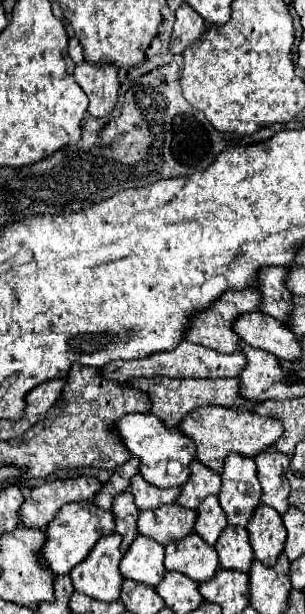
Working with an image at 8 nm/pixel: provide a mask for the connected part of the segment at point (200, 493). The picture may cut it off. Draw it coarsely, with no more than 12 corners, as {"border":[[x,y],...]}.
{"border":[[199,460],[177,502],[183,508],[219,494],[221,478]]}

